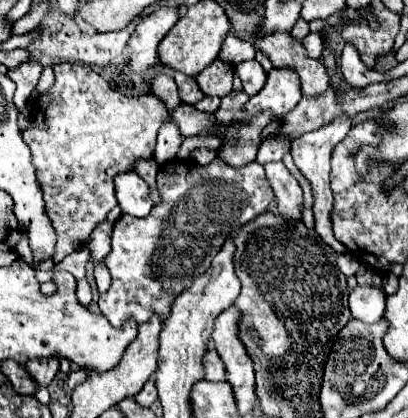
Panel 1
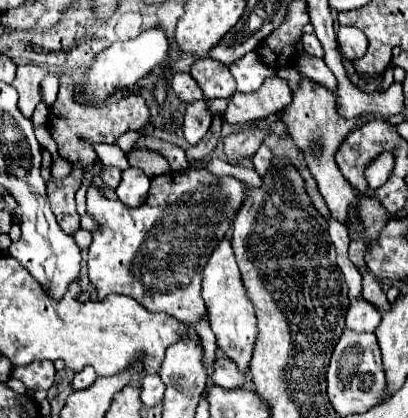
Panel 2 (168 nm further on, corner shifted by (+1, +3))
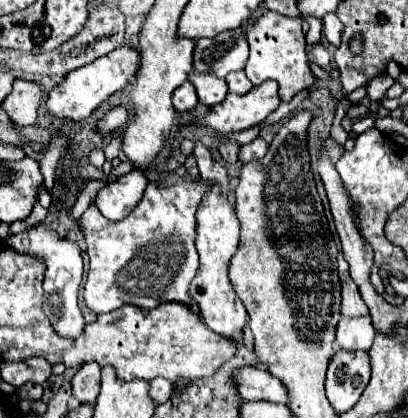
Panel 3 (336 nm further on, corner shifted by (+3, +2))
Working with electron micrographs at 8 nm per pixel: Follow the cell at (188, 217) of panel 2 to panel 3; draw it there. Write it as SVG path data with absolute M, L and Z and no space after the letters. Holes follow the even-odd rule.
M182 179L172 187L158 187L150 183L144 197L134 207L130 217L122 221L106 221L96 205L80 217L80 225L86 237L86 253L90 257L88 275L84 283L86 307L96 313L108 313L126 305L142 309L154 309L160 301L190 303L188 285L198 269L198 253L194 249L196 235L196 209L202 197L208 193L208 185L196 179ZM136 255L136 275L122 271L128 269Z

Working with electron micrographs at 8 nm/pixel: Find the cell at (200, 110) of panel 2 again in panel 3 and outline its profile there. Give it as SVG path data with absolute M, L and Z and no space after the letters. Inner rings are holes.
M196 141L196 149L192 155L196 157L200 177L204 183L210 185L210 191L204 197L204 203L196 211L196 251L200 255L200 267L196 271L196 277L190 283L190 295L200 307L204 323L212 331L240 341L242 329L246 323L246 309L244 309L244 303L238 299L234 285L230 283L230 277L228 277L228 265L232 255L238 249L238 235L240 235L240 223L238 223L234 205L228 199L230 175L222 163L212 159L210 151L200 141Z

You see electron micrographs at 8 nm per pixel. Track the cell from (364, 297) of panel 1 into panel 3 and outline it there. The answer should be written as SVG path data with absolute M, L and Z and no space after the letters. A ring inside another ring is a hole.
M342 317L336 327L336 343L344 351L370 351L374 335L376 331L370 323L370 317Z

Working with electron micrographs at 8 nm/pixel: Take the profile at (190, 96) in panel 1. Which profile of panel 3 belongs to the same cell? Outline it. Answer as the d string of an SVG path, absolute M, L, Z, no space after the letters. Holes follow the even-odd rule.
M190 81L182 83L182 85L174 91L174 107L176 107L176 111L178 111L178 113L192 111L196 105L198 105L198 97L196 97L194 85L192 85Z

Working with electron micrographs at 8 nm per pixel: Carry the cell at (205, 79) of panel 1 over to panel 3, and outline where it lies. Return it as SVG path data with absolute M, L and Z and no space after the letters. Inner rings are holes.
M190 73L188 81L194 85L194 89L198 93L198 101L202 105L208 105L208 107L222 103L222 99L228 93L226 83L210 73Z

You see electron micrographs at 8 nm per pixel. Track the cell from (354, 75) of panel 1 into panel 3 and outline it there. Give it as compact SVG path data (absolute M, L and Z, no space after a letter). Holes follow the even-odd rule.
M328 13L322 17L322 29L324 29L324 37L332 43L332 45L340 45L340 39L342 39L342 21L336 17L336 13Z

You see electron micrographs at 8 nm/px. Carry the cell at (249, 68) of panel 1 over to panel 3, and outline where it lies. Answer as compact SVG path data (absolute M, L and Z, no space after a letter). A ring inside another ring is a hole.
M238 71L238 73L230 73L226 75L226 85L228 85L228 91L230 93L248 93L252 89L252 83L246 79L244 71Z

